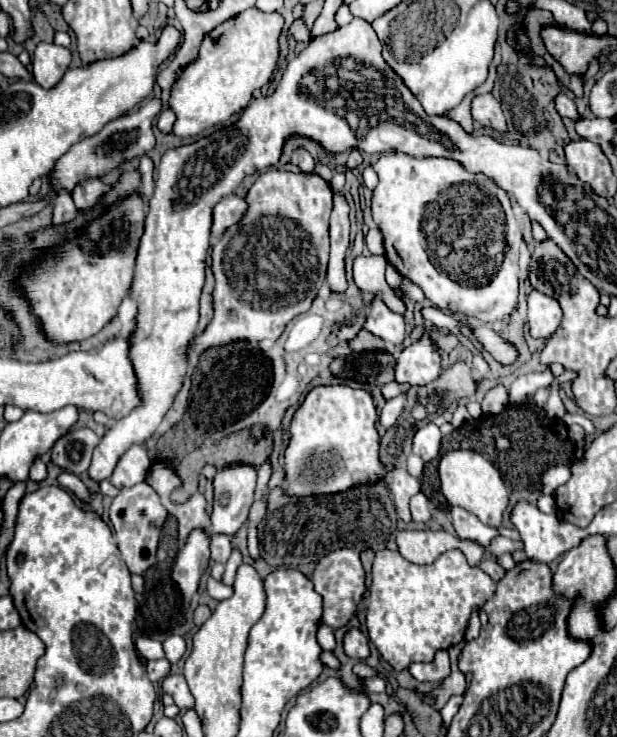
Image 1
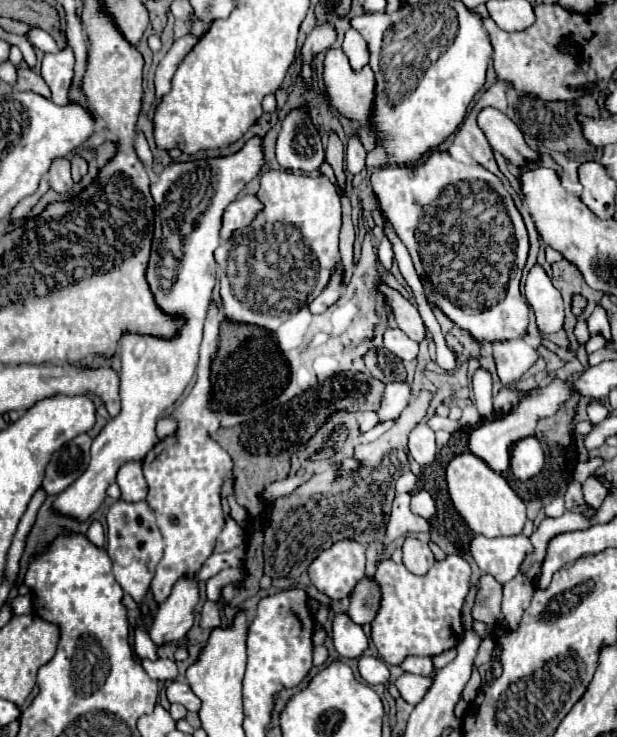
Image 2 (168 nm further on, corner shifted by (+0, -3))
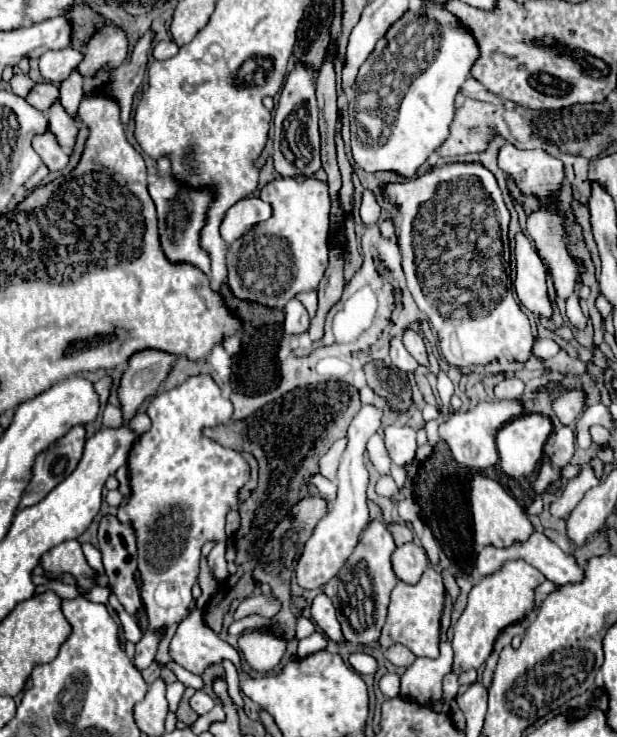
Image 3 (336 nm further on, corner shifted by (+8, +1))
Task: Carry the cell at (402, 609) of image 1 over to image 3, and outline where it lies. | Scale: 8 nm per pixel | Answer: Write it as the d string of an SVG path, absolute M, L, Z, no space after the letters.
M429 567L423 577L419 579L417 585L407 585L403 581L397 581L393 593L391 593L391 603L389 603L389 613L387 613L387 623L381 631L381 647L389 649L395 643L401 643L409 647L415 657L429 657L437 659L439 657L439 623L441 623L441 613L443 613L443 599L445 599L445 585L443 577Z

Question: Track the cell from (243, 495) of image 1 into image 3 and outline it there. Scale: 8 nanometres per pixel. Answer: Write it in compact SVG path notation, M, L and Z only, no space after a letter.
M217 543L213 547L213 551L209 553L209 567L215 575L215 579L219 583L223 583L227 577L229 577L229 571L227 571L227 561L225 561L225 543Z

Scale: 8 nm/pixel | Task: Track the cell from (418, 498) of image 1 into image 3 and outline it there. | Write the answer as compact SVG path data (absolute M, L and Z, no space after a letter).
M412 497L401 501L401 503L397 505L397 509L399 509L399 517L401 517L403 521L413 523L416 519L420 519L420 507Z

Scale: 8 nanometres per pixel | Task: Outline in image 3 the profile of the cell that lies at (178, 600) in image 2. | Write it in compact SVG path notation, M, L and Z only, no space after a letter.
M147 631L145 635L143 635L143 639L135 645L137 649L135 649L135 657L133 657L133 665L139 669L139 671L143 671L145 667L149 667L151 663L153 663L153 657L155 657L155 653L157 653L157 647L159 647L159 643L161 643L161 639L163 639L163 633L161 631Z

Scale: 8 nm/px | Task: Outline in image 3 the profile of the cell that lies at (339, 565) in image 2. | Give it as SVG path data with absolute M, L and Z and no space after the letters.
M365 405L353 419L349 433L347 433L347 449L343 451L335 483L339 487L337 501L329 507L325 517L317 523L313 529L309 541L305 543L305 549L299 557L299 563L295 567L297 583L303 589L319 589L323 587L329 579L333 579L339 569L345 565L347 557L353 553L355 545L359 543L359 537L363 529L369 523L369 507L367 507L367 485L369 485L369 473L363 463L363 453L369 437L379 431L381 427L381 409L375 405Z

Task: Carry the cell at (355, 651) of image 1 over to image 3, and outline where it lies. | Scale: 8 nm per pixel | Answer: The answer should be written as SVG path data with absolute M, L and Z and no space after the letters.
M319 593L313 603L311 603L311 619L315 621L315 625L319 625L325 635L337 643L343 641L343 635L341 635L341 627L337 623L337 617L335 617L335 609L333 609L333 603L329 601L329 597L325 593Z

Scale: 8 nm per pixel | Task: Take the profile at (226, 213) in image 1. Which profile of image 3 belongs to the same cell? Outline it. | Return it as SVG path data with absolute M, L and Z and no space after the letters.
M259 197L241 199L227 211L227 215L221 223L221 237L227 243L233 243L239 237L243 237L249 229L253 229L253 225L269 219L271 213L273 213L273 209L269 207L269 203L261 201Z

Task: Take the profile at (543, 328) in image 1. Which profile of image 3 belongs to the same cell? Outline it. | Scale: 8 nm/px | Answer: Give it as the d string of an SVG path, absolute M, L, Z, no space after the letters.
M523 231L515 235L515 265L517 265L515 291L519 301L535 315L551 317L545 265Z

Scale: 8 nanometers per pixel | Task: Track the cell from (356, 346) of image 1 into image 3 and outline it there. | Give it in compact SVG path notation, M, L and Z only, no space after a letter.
M383 361L367 363L365 377L369 387L387 401L387 405L397 413L403 415L409 411L413 403L413 391L407 375L397 367L389 367Z

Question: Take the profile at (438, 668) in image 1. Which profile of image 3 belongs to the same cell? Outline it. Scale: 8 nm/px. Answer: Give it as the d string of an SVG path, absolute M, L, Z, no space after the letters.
M391 645L387 651L385 651L385 657L397 665L397 667L409 667L413 661L415 661L415 655L405 647L405 645Z

